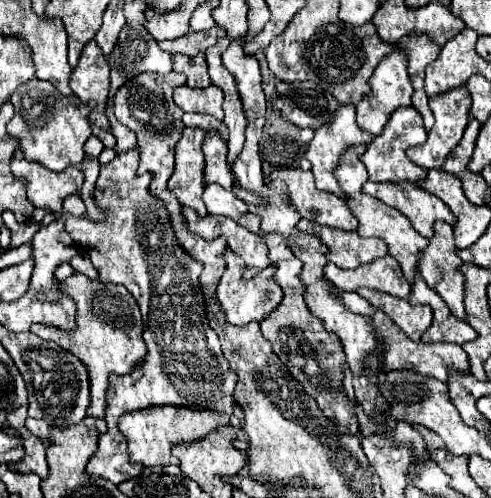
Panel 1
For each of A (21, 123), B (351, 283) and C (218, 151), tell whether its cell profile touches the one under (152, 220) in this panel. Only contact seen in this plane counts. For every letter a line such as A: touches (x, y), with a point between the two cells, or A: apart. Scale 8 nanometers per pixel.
A: touches (31, 161)
B: apart
C: apart

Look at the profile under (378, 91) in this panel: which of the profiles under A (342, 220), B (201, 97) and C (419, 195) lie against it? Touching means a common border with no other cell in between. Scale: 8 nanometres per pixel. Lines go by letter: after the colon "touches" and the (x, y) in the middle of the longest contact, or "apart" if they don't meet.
A: apart
B: apart
C: apart

